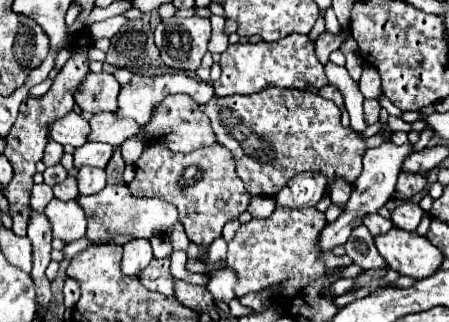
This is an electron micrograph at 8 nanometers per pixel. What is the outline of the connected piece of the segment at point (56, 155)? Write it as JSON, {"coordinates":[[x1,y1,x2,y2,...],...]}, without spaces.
{"coordinates":[[48,140,46,148,44,148,44,158,42,158,42,162,44,162,46,166,54,166,54,164,60,162,60,158,62,158,62,144,58,144,58,142,54,142,54,140]]}

